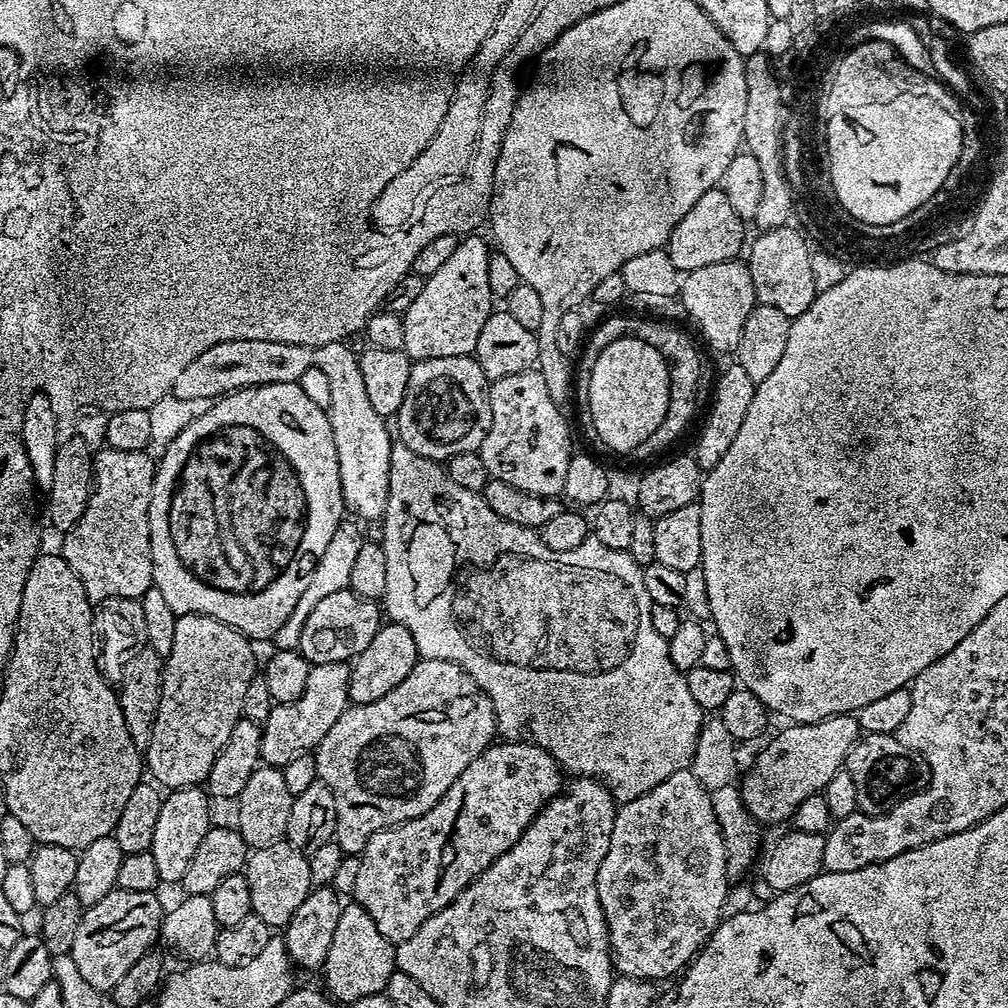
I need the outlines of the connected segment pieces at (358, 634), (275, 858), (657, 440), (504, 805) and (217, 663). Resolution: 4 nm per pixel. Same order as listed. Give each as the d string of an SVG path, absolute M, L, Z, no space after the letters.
M350 587L330 594L310 610L306 626L302 626L299 653L308 659L309 665L326 662L348 662L362 654L370 646L370 638L382 626L382 608L375 599L358 596Z
M286 842L255 849L248 857L246 875L250 888L251 915L262 918L272 930L283 929L294 918L298 906L302 905L313 884L310 878L309 857L294 850Z
M608 316L596 329L587 333L583 341L582 351L579 353L578 367L574 372L574 392L580 398L587 397L590 390L590 374L594 370L594 362L598 362L598 354L610 346L610 342L618 342L620 336L633 336L642 342L650 342L662 353L668 362L668 373L670 374L670 402L666 410L666 418L654 430L654 434L646 442L642 442L639 455L656 456L664 452L688 427L696 416L696 403L700 400L700 375L704 368L700 365L700 352L696 344L680 328L667 324L664 320L647 320L644 316Z
M520 742L493 743L485 752L481 752L478 758L474 758L474 762L470 762L470 766L466 766L466 770L462 770L462 774L456 779L454 786L450 786L450 790L446 790L446 794L442 794L440 801L430 810L426 810L426 814L422 814L413 820L408 820L404 824L399 824L396 828L387 828L378 834L374 834L374 838L370 838L370 842L366 842L366 846L358 853L360 857L358 882L354 882L352 896L355 903L364 907L366 913L374 920L382 937L388 939L391 944L401 944L406 942L406 938L411 938L413 934L418 934L418 930L422 926L422 922L426 922L426 918L438 914L438 910L442 910L450 902L454 902L454 898L458 898L458 894L462 894L462 890L466 890L466 886L470 886L470 882L474 882L474 878L481 876L499 856L506 854L506 850L510 850L510 846L514 846L514 842L518 842L518 838L522 838L522 834L528 829L533 818L554 797L561 795L566 779L564 780L565 773L561 769L560 763L545 748L538 747L534 742L527 742L528 744L516 743Z
M196 612L177 615L175 620L172 645L164 660L160 701L146 749L146 768L152 771L151 779L157 785L165 784L164 788L168 790L200 786L207 781L214 758L218 758L222 746L226 746L226 738L230 738L230 730L234 730L242 718L246 686L250 686L252 677L258 672L256 656L252 653L253 641L237 628L209 616L199 616Z

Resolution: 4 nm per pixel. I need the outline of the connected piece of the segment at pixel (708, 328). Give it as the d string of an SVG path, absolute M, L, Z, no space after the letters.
M743 259L714 262L714 266L701 266L700 269L687 273L680 285L679 303L684 303L690 319L696 323L698 331L704 335L704 340L716 352L731 353L742 338L742 326L746 326L746 318L750 318L752 309L758 301L754 294L754 278L750 278L750 270Z

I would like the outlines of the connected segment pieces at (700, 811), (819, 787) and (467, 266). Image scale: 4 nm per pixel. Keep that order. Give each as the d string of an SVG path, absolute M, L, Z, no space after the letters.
M683 768L654 790L619 805L610 836L610 850L598 870L598 896L608 922L614 968L620 976L661 982L676 971L687 969L707 944L724 916L730 881L727 846L723 830L711 805L712 793L692 770Z
M855 715L831 716L813 724L792 724L780 732L760 753L748 773L743 773L739 785L744 804L753 819L761 825L791 821L794 810L806 798L818 796L844 768L844 759L860 739L860 721Z
M468 234L459 241L460 244L436 269L432 272L432 277L429 275L425 279L424 285L422 286L422 294L418 294L418 299L414 302L410 302L408 309L402 313L404 317L404 325L406 326L406 342L404 343L404 351L408 353L408 357L413 360L413 362L418 360L425 360L426 358L454 358L455 356L472 356L475 353L476 347L478 346L479 334L482 333L482 328L486 325L486 320L490 318L494 311L494 295L490 286L490 260L492 252L490 251L490 244L487 239L486 241L480 237L480 234Z

